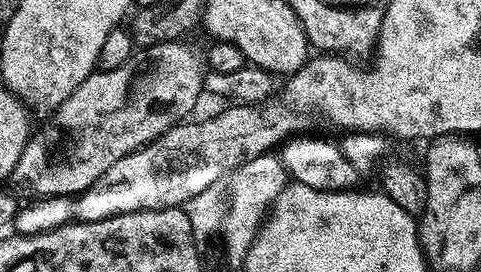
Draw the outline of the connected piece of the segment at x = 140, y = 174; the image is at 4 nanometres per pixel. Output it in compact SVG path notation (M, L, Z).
M229 104L228 109L205 121L189 120L175 125L137 153L118 159L105 175L79 194L75 198L76 220L98 222L119 213L137 213L140 209L182 207L194 195L206 191L210 183L218 183L218 179L250 159L275 150L289 136L291 115L282 106L272 104Z

